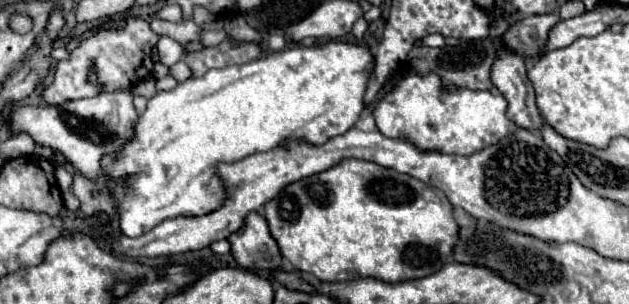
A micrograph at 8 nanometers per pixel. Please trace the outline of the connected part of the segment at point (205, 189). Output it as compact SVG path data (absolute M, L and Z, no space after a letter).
M322 41L316 43L312 47L286 47L282 51L276 53L268 53L262 59L254 59L242 65L228 65L224 69L210 69L206 75L202 77L190 77L182 83L178 83L172 91L158 91L146 105L146 111L138 115L138 121L134 125L134 137L130 141L126 141L122 145L122 149L118 153L108 153L102 157L100 165L104 175L108 175L110 179L118 181L116 187L112 189L112 195L116 199L116 217L118 217L118 233L126 235L126 237L140 237L142 233L150 231L152 227L156 227L160 221L164 219L176 219L176 217L198 217L198 215L208 215L212 211L216 211L224 201L226 201L226 189L224 183L218 175L218 165L222 163L236 163L248 155L254 153L264 153L264 151L272 151L276 147L282 147L284 143L288 143L290 139L296 141L304 141L310 145L324 145L328 139L346 133L348 129L352 129L358 119L360 113L364 109L364 95L366 95L366 87L370 77L374 75L374 53L370 51L368 45L364 43L344 43L344 41Z

